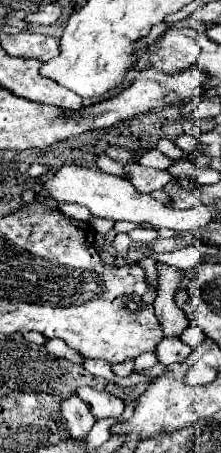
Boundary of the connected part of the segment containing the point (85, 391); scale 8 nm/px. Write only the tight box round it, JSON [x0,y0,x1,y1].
[77,387,125,419]

